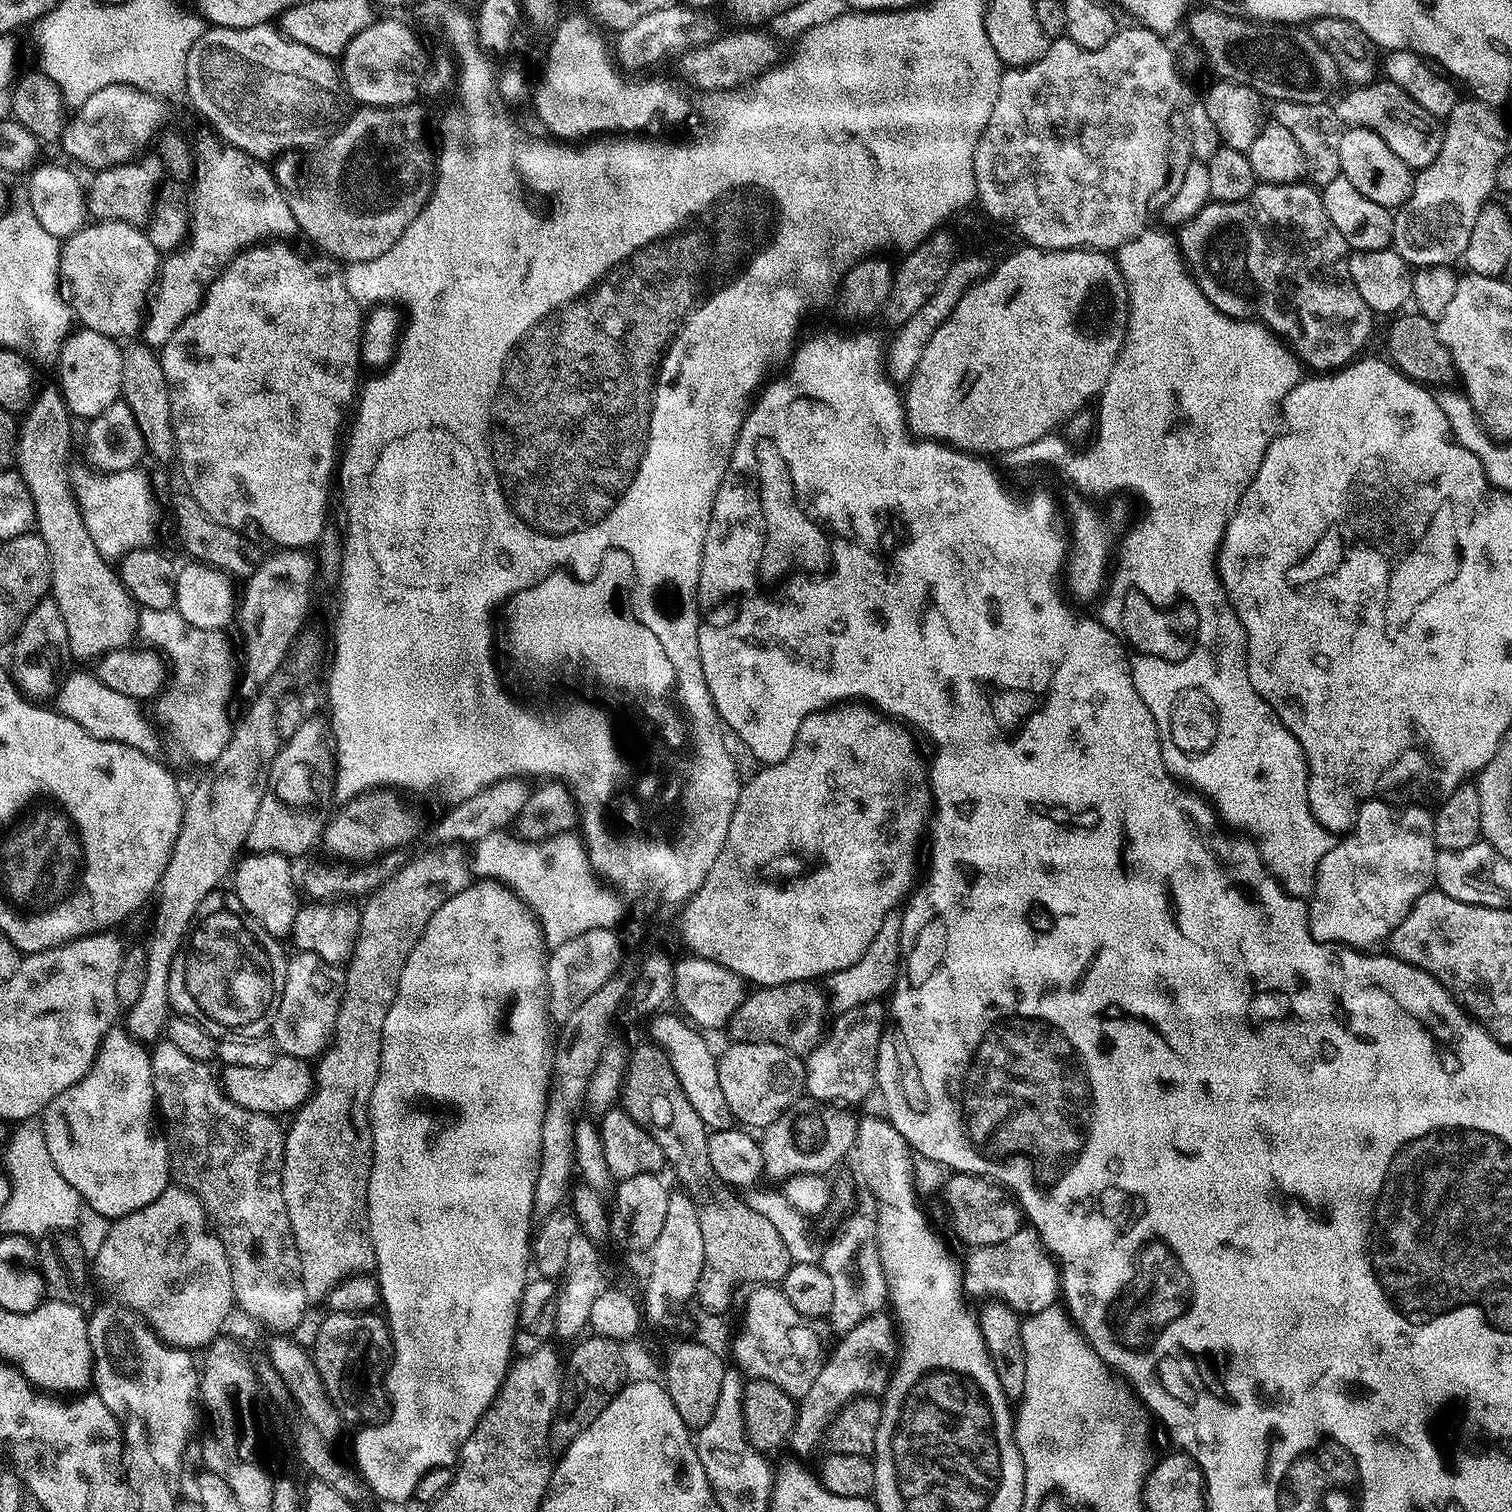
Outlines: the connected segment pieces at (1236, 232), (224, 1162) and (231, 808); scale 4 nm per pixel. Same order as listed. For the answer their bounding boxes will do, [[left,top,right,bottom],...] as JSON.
[[1178,182,1374,374],[151,1042,310,1330],[126,694,282,1046]]

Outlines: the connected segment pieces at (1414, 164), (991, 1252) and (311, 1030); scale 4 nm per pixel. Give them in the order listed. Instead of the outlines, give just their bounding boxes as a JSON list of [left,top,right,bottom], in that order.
[[1334,78,1444,170],[962,1226,1061,1314],[270,952,344,1062]]

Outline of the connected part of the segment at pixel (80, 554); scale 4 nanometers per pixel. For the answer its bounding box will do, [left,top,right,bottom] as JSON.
[15,387,140,661]

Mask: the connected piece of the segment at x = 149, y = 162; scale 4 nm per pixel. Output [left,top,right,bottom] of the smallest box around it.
[86,154,166,226]

